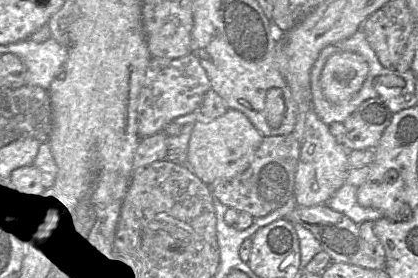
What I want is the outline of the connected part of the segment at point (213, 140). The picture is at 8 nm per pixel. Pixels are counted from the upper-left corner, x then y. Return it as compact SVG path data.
M228 109L213 120L193 124L188 143L187 166L207 186L215 181L228 180L248 168L263 136L240 111Z

